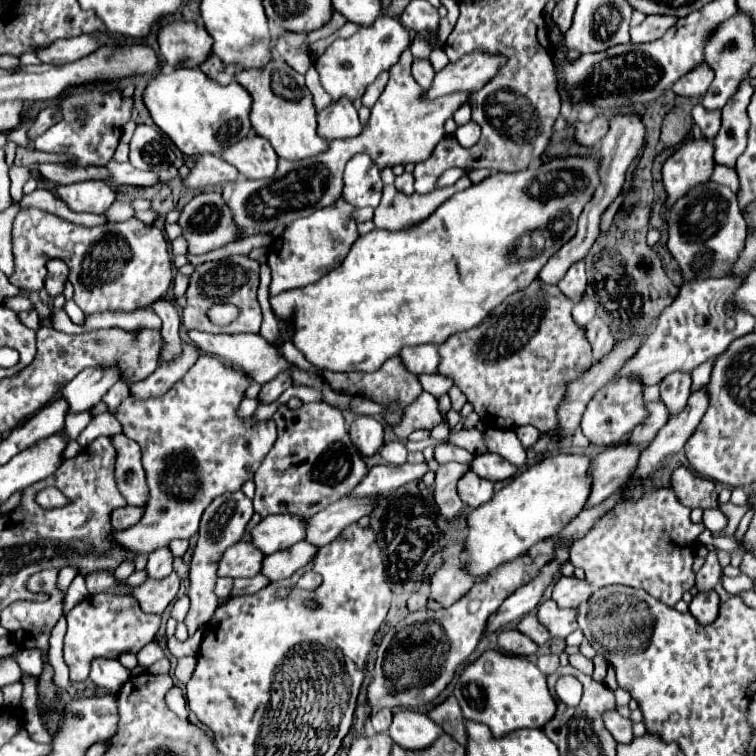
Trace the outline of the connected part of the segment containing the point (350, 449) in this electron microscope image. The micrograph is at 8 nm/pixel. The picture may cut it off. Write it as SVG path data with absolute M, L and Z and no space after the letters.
M326 402L302 404L298 410L282 406L272 420L278 428L278 440L254 474L254 512L262 518L270 514L300 514L310 518L324 510L324 506L348 496L368 474L366 464L348 438L346 422L338 408Z

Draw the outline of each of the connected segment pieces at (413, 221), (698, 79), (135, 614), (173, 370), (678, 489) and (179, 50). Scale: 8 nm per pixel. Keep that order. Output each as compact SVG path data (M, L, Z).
M462 176L456 184L442 188L442 190L434 190L428 194L400 194L394 186L384 186L384 194L382 194L382 202L374 212L374 224L380 230L404 230L404 228L412 228L420 222L424 222L424 218L428 218L440 204L444 204L452 194L462 192L470 186L470 178Z
M702 62L700 66L696 66L696 70L692 70L692 74L684 74L684 78L674 82L672 90L678 96L704 96L712 80L714 80L714 70L706 62Z
M96 594L84 598L68 614L68 632L64 636L64 662L70 668L70 682L84 682L94 658L118 658L124 652L140 652L154 640L160 628L160 616L140 610L136 598Z
M184 344L184 352L180 354L180 358L174 358L172 362L160 362L160 366L148 376L144 378L144 382L136 382L136 386L132 386L132 394L136 398L150 398L150 396L162 396L178 378L182 378L188 368L198 360L200 352L196 350L196 346L192 344Z
M684 466L674 470L672 488L678 500L688 508L718 508L718 494L714 490L714 482L708 478L700 478Z
M174 20L160 28L158 32L160 54L168 66L196 68L212 52L212 38L202 24Z

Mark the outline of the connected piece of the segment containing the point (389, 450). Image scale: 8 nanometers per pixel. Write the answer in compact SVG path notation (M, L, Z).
M388 442L382 450L382 458L390 464L406 464L406 456L408 452L402 442Z

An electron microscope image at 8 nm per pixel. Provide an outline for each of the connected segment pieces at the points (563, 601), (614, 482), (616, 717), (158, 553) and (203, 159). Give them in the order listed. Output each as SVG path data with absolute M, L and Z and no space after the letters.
M560 576L552 592L552 600L560 608L578 608L580 604L588 602L590 596L592 596L590 582L576 576Z
M624 440L616 446L608 446L592 460L592 492L588 498L588 506L594 506L596 502L604 502L620 486L620 482L628 482L628 474L632 474L636 462L640 460L640 454L648 446L632 446L632 442Z
M608 710L602 714L604 726L606 730L616 738L616 742L624 742L628 744L634 736L632 736L632 722L630 718L622 718L616 710Z
M158 548L152 554L148 554L146 574L148 578L166 578L172 574L172 552L168 548Z
M202 154L202 156L198 156L196 166L190 170L186 184L188 184L188 188L202 190L206 186L216 186L222 182L234 182L238 178L238 174L240 172L232 164L224 162L220 156Z

